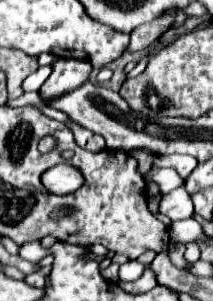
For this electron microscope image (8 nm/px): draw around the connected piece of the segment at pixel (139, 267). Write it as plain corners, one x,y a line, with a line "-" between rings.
138,260
126,262
126,264
120,266
118,280
120,280
120,282
132,282
132,280
136,280
136,278
142,276
142,270
144,270
144,264
140,264

